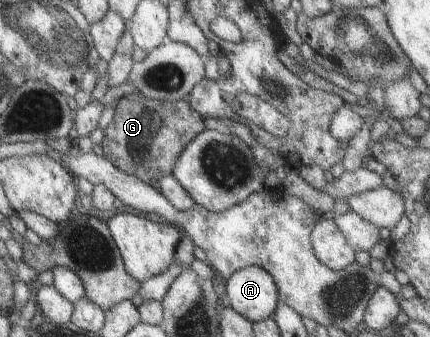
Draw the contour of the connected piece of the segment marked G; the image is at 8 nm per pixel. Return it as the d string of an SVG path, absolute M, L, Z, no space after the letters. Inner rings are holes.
M132 92L123 95L113 105L112 119L103 129L103 137L99 143L102 157L106 158L114 167L128 175L135 175L147 184L152 184L160 176L171 173L177 155L180 155L184 146L204 129L204 118L194 111L185 99L175 102L149 100L138 92Z

